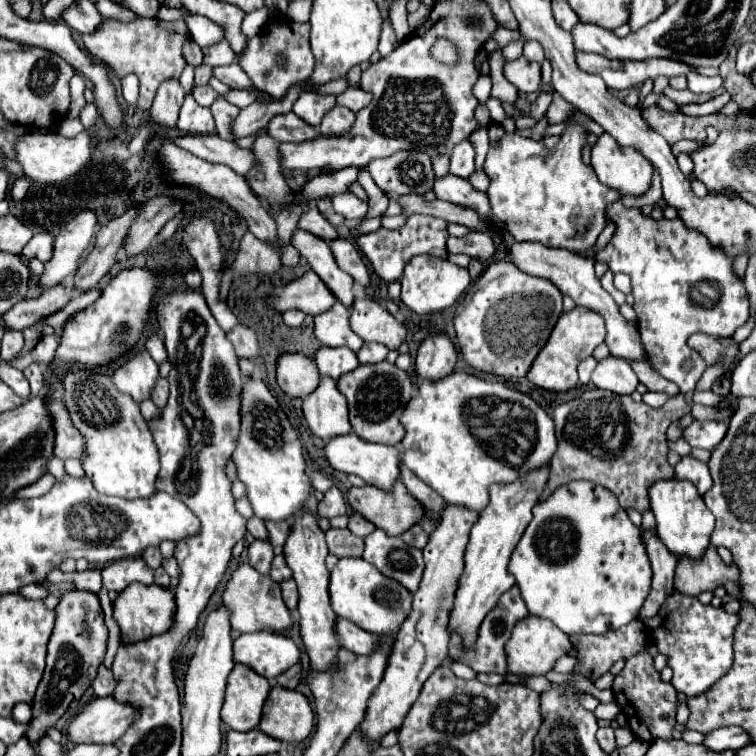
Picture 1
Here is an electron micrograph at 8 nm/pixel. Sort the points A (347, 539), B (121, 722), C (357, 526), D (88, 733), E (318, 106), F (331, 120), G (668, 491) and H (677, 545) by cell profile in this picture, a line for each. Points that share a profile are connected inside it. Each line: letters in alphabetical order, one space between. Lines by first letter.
A
B D
C
E
F
G H

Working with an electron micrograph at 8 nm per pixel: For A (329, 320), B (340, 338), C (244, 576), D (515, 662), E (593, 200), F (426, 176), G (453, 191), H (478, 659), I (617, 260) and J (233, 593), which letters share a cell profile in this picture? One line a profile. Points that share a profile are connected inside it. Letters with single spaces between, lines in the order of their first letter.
A B
C J
D
E
F
G
H
I

